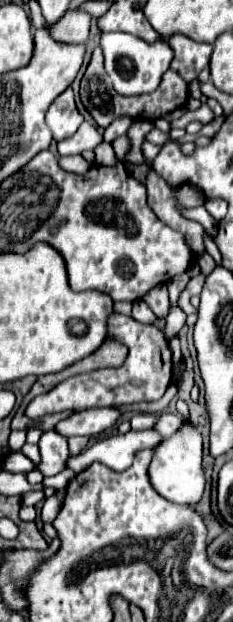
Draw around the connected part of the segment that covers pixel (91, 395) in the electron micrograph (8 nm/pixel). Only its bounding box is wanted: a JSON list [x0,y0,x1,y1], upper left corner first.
[25,313,171,419]

